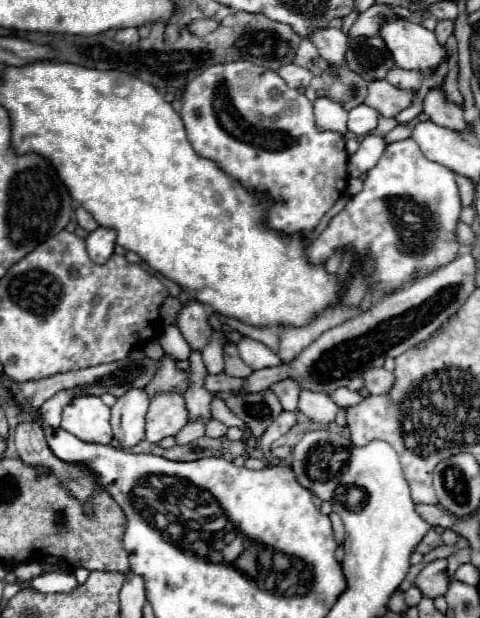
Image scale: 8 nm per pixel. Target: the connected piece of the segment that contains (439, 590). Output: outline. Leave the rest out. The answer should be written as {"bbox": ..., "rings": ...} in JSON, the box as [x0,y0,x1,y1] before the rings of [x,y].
{"bbox":[416,559,450,599],"rings":[[[436,559],[436,561],[428,563],[420,571],[420,575],[416,579],[416,587],[420,587],[420,591],[426,597],[432,597],[432,599],[444,595],[446,589],[448,589],[448,585],[450,585],[446,567],[448,567],[448,559]]]}

